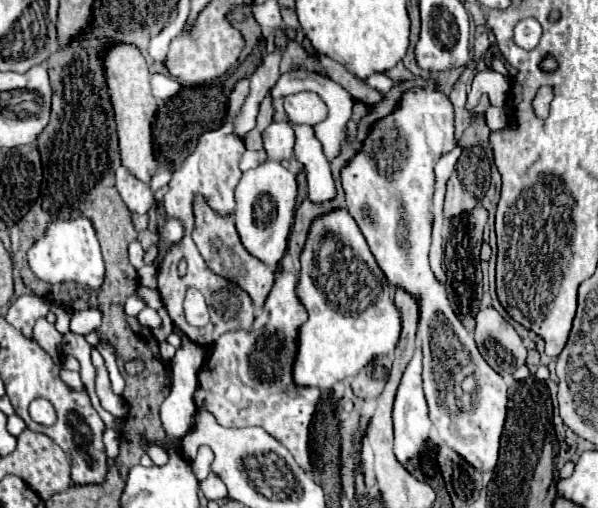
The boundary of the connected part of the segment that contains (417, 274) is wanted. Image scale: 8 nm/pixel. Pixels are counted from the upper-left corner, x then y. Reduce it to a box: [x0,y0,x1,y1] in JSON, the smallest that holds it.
[340,86,506,472]

